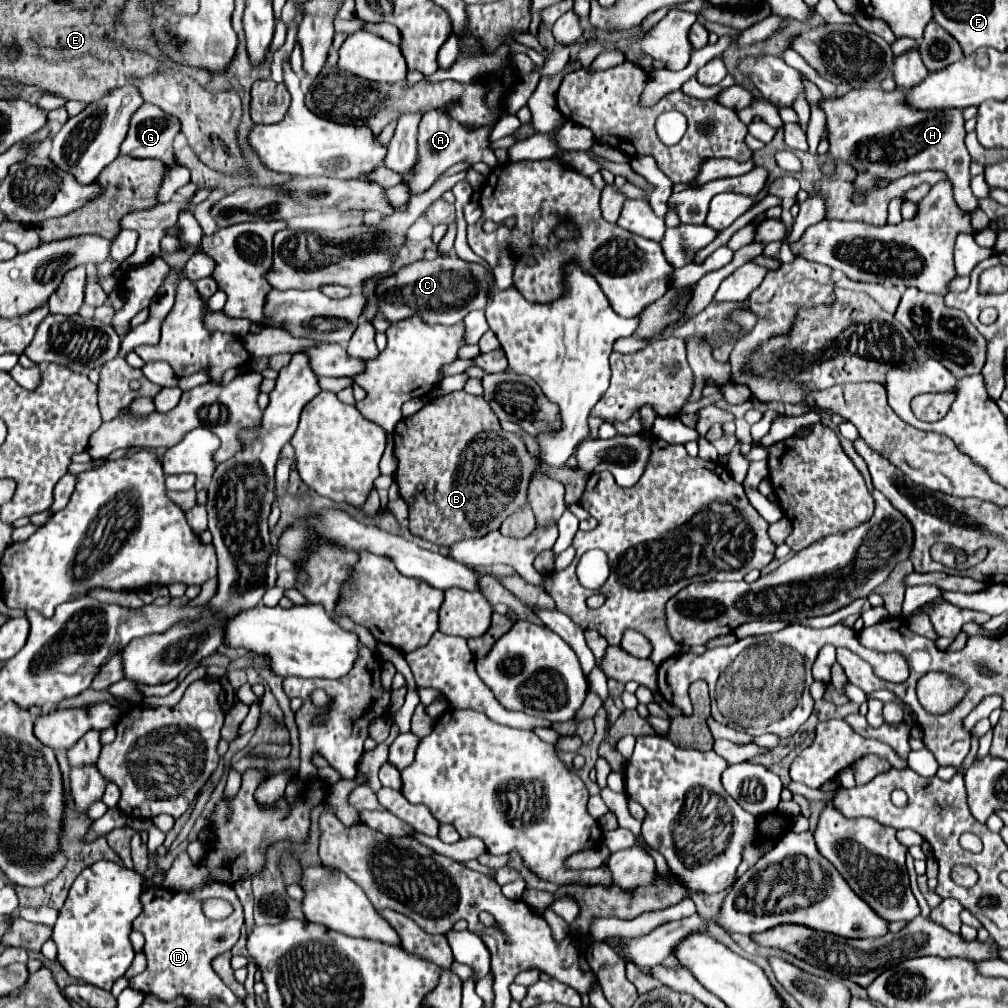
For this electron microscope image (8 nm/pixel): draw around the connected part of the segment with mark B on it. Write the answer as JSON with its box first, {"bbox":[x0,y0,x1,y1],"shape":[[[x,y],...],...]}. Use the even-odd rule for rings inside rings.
{"bbox":[394,390,588,546],"shape":[[[464,390],[446,394],[442,398],[430,400],[422,410],[418,410],[410,418],[402,418],[394,430],[394,452],[398,458],[396,482],[400,486],[400,494],[404,500],[410,502],[410,532],[430,540],[440,546],[452,546],[454,542],[484,536],[490,530],[500,528],[500,524],[516,512],[520,506],[528,504],[528,484],[534,472],[547,471],[546,474],[564,484],[566,488],[566,504],[576,504],[584,494],[588,474],[572,468],[550,468],[540,466],[530,455],[524,440],[518,434],[506,432],[500,426],[496,414],[488,408],[482,396],[466,394]],[[424,484],[424,492],[416,494],[416,486]]]}

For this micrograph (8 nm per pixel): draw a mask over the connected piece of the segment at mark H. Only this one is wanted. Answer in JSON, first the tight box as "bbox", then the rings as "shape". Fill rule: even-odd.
{"bbox":[818,88,978,212],"shape":[[[858,88],[842,96],[822,98],[818,108],[826,114],[830,142],[828,160],[820,168],[822,174],[834,174],[838,160],[850,164],[856,170],[852,200],[864,204],[866,194],[878,188],[878,180],[894,182],[908,172],[942,170],[954,186],[958,208],[964,212],[976,210],[978,200],[970,190],[970,154],[964,146],[962,112],[956,108],[944,108],[944,112],[910,112],[905,99],[899,90],[884,92],[880,88]]]}

